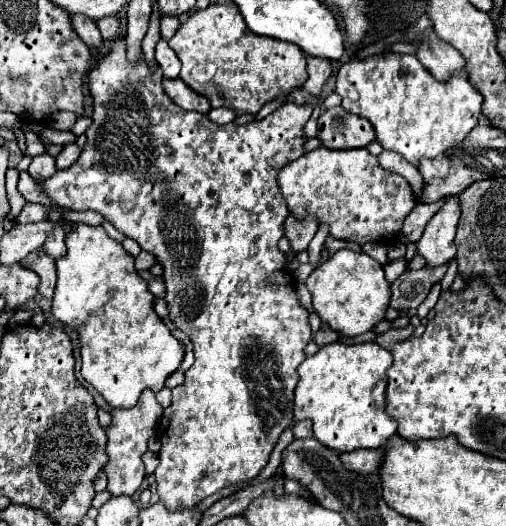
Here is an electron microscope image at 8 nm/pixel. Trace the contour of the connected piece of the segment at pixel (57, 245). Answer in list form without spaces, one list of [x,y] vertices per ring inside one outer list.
[[[56,227],[56,231],[52,233],[52,239],[48,239],[48,243],[44,243],[46,253],[48,253],[54,261],[56,261],[58,257],[62,257],[64,251],[66,251],[66,247],[64,247],[64,235],[66,235],[64,227]]]

